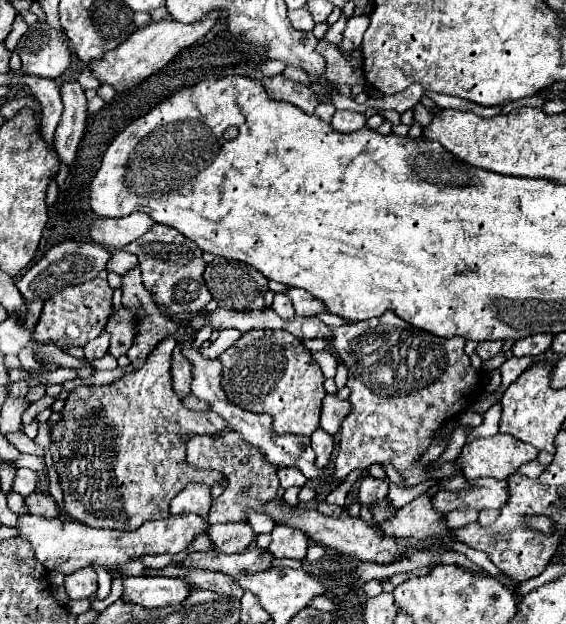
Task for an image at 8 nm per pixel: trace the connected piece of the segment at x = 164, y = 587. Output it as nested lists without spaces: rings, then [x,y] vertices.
[[[126,577],[122,601],[142,605],[142,607],[166,607],[170,603],[180,603],[190,593],[188,583],[172,577]]]

